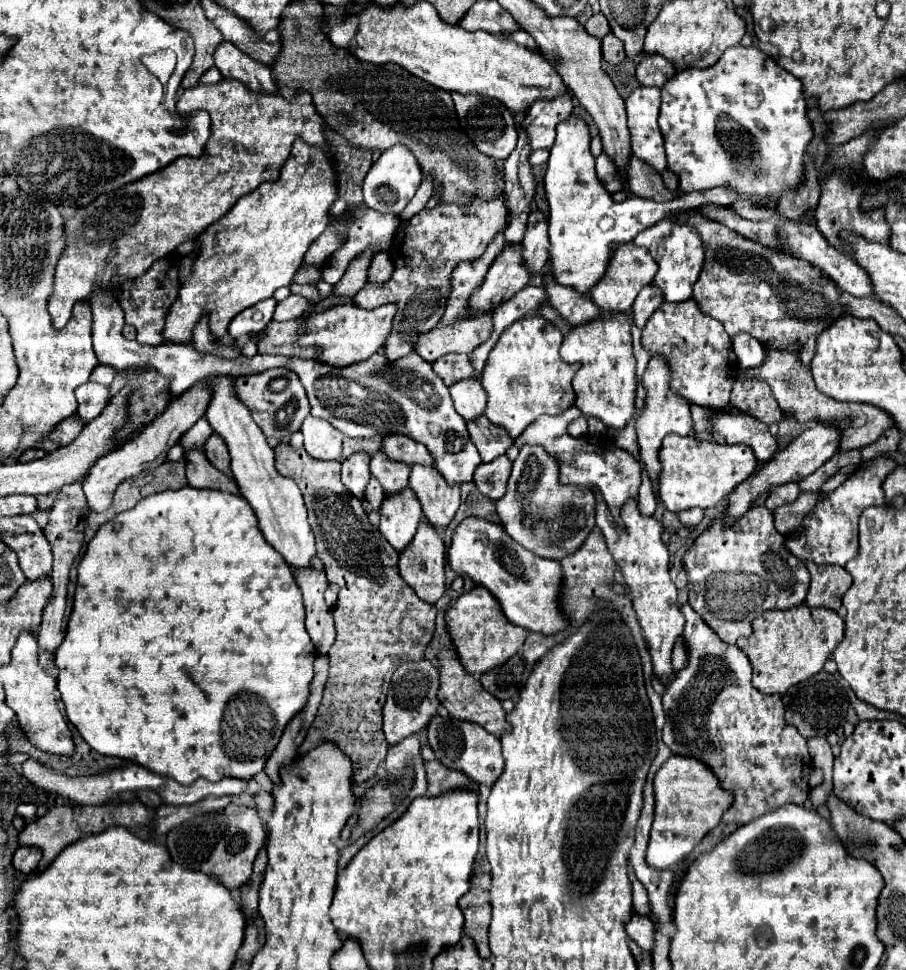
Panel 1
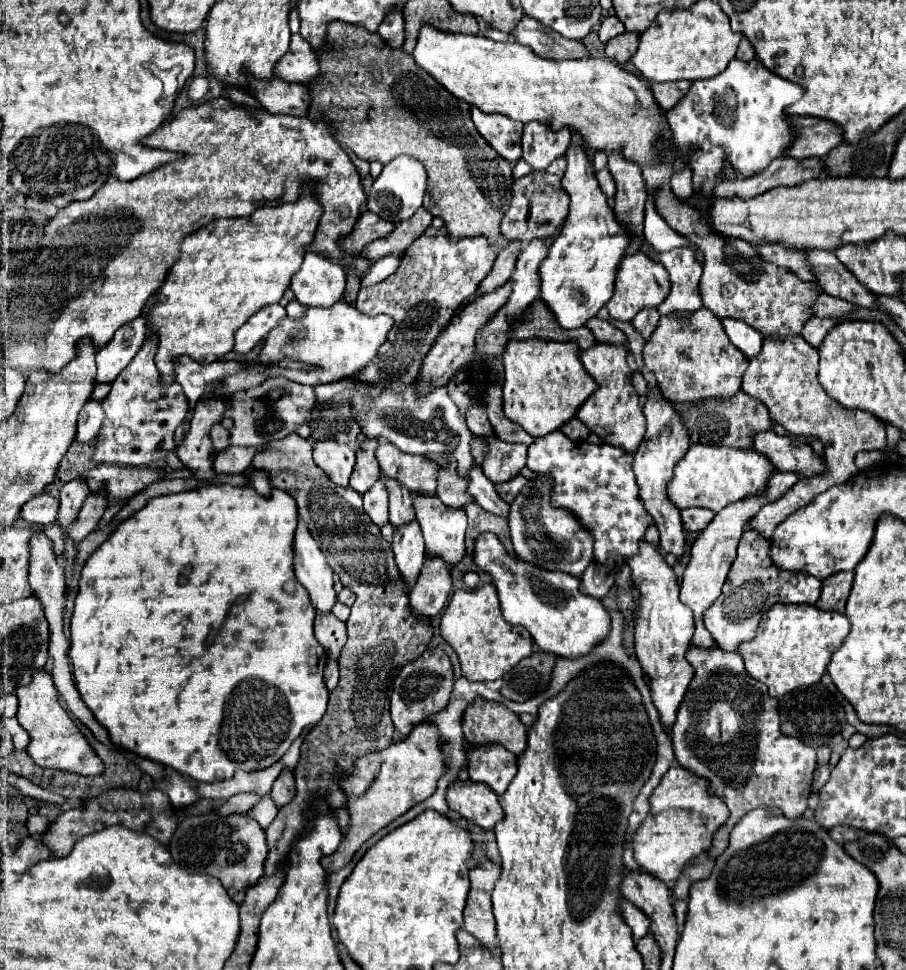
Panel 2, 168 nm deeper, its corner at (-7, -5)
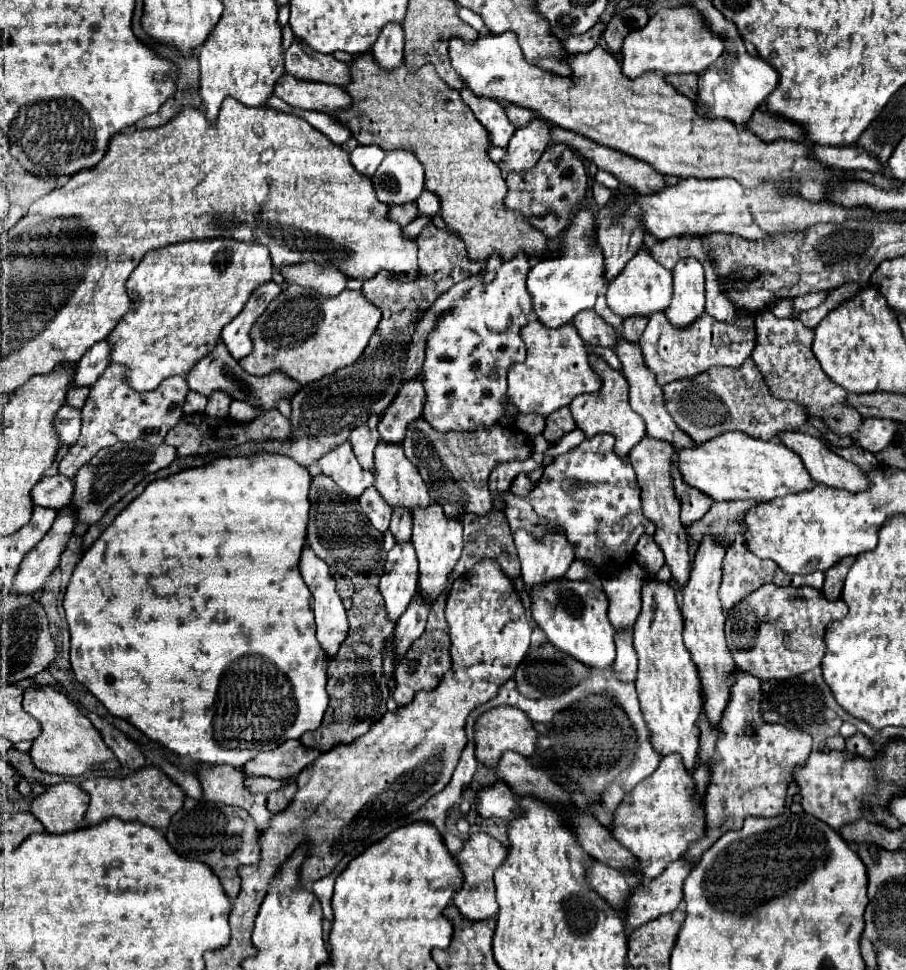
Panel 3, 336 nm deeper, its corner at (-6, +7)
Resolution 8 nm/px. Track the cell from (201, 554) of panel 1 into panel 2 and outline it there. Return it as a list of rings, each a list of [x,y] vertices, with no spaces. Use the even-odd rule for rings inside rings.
[[[201,484],[199,488],[179,494],[151,498],[139,512],[121,522],[115,532],[89,556],[81,572],[79,592],[71,616],[69,658],[83,702],[91,708],[99,724],[109,730],[109,738],[113,744],[137,756],[171,766],[191,780],[217,782],[231,778],[233,772],[239,768],[269,768],[287,752],[293,740],[301,736],[303,728],[321,722],[329,700],[329,690],[323,682],[327,656],[313,634],[315,608],[311,608],[307,590],[297,582],[293,572],[295,528],[297,502],[287,490],[271,488],[269,496],[259,496],[259,492],[251,484]]]

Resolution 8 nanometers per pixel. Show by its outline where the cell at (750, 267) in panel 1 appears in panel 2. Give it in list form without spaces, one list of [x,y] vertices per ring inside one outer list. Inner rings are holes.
[[[669,182],[661,184],[655,190],[655,210],[665,218],[665,222],[679,234],[683,234],[687,240],[691,240],[693,244],[697,244],[703,254],[705,254],[705,266],[703,266],[703,276],[701,276],[701,292],[703,292],[703,304],[705,308],[709,308],[717,318],[723,316],[731,316],[735,320],[743,320],[749,326],[753,326],[761,336],[771,336],[771,334],[779,334],[779,336],[793,336],[799,334],[803,324],[811,318],[811,304],[817,300],[819,292],[815,284],[807,284],[801,282],[797,276],[791,276],[791,272],[787,272],[787,268],[779,268],[775,264],[767,264],[763,260],[759,260],[757,248],[753,244],[747,244],[743,240],[725,240],[723,236],[717,236],[711,226],[707,224],[707,220],[703,220],[703,216],[685,200],[679,200],[673,192]]]

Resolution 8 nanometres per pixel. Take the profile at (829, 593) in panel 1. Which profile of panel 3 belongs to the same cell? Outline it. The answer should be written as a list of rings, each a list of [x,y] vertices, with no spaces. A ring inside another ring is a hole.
[[[854,558],[840,560],[834,568],[830,568],[830,572],[826,572],[826,580],[824,580],[824,586],[822,586],[822,594],[828,600],[838,600],[840,598],[842,586],[844,586],[844,580],[846,580],[846,574],[848,574],[852,562],[854,562]]]

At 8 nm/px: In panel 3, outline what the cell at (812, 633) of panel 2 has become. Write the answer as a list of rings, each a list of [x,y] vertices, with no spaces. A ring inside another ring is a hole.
[[[766,584],[752,592],[726,616],[726,640],[740,670],[760,680],[784,680],[820,666],[826,652],[824,632],[834,620],[848,614],[844,600],[826,600],[820,590],[782,588]]]

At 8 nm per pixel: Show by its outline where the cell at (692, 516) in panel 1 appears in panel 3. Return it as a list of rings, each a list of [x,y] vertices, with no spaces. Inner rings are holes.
[[[676,468],[672,470],[672,478],[674,478],[674,488],[676,488],[676,498],[682,504],[682,512],[680,512],[682,524],[686,526],[686,524],[698,522],[710,510],[710,504],[712,504],[710,496],[706,496],[704,492],[698,492],[698,488],[690,488],[688,484],[684,484]]]

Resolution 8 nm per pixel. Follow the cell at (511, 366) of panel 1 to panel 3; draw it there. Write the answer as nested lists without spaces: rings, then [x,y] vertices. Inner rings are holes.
[[[528,322],[520,328],[522,342],[526,344],[526,360],[512,364],[508,372],[508,396],[522,414],[550,416],[562,406],[568,406],[572,398],[580,394],[598,392],[602,380],[588,364],[588,348],[582,342],[578,330],[572,324],[562,328],[542,328],[542,324]]]

